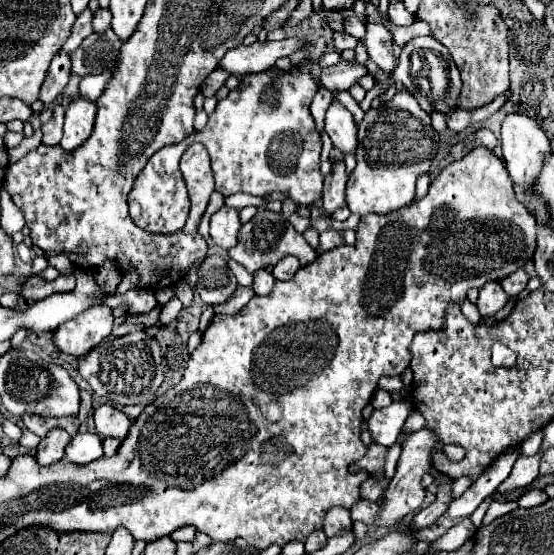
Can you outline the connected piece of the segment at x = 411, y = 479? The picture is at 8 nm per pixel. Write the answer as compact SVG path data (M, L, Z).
M421 429L417 433L409 433L403 441L403 451L401 451L401 459L397 463L397 473L395 477L391 479L389 487L385 489L385 505L381 503L373 503L373 501L367 501L367 499L359 499L349 511L353 515L353 521L363 521L367 525L375 525L375 527L391 527L395 523L399 523L405 515L409 513L415 513L421 503L423 503L423 497L425 497L425 491L421 487L421 477L429 471L431 467L431 449L435 447L435 437L427 431L427 429Z

